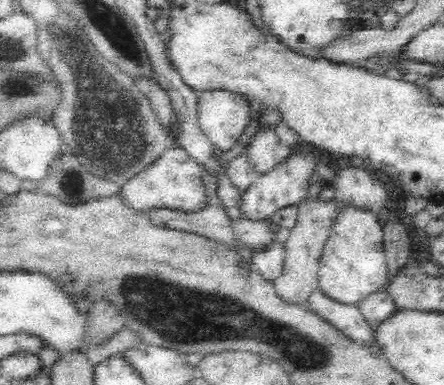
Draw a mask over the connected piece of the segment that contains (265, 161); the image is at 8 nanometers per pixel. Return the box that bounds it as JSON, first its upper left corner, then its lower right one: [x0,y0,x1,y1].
[246,127,293,176]

